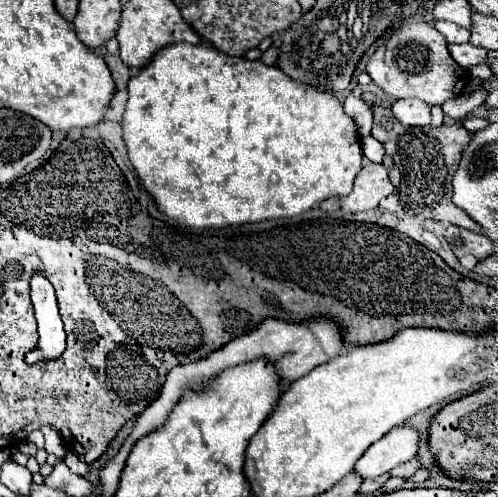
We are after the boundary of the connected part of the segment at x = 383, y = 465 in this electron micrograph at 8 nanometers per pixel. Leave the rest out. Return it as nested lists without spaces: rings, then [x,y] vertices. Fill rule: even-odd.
[[[406,424],[398,426],[364,452],[364,458],[360,458],[354,470],[362,478],[376,478],[380,474],[386,474],[398,464],[412,460],[418,452],[418,442],[420,434],[416,428]]]

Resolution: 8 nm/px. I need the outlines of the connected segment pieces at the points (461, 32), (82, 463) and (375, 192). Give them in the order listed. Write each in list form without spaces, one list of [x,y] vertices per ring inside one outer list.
[[[434,22],[434,28],[446,38],[448,44],[462,44],[462,42],[468,42],[470,38],[470,30],[462,28],[462,26],[456,26],[452,22]]]
[[[68,450],[64,462],[69,466],[70,470],[77,475],[85,476],[90,472],[90,464],[84,460],[84,456],[75,451]]]
[[[366,164],[360,174],[356,176],[354,190],[342,198],[328,198],[320,204],[322,210],[334,212],[360,212],[360,210],[374,210],[378,208],[380,200],[392,194],[396,188],[392,186],[388,172],[382,164]]]

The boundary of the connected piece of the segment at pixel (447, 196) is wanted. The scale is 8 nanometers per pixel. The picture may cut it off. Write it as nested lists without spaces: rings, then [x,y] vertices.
[[[372,106],[374,112],[374,124],[372,124],[372,136],[384,144],[384,150],[388,156],[392,156],[394,164],[400,168],[402,174],[402,184],[398,188],[400,192],[400,202],[402,208],[412,212],[412,214],[422,214],[430,220],[440,220],[440,222],[450,222],[460,228],[472,230],[482,234],[482,228],[458,206],[452,204],[452,176],[458,170],[462,150],[470,142],[472,134],[464,130],[462,124],[452,124],[452,126],[424,126],[424,128],[410,128],[402,126],[400,122],[392,120],[392,128],[386,130],[384,122],[388,122],[390,110],[386,106]]]

